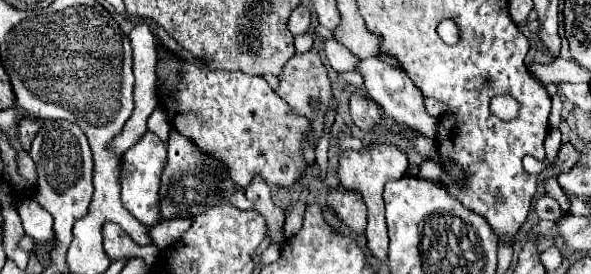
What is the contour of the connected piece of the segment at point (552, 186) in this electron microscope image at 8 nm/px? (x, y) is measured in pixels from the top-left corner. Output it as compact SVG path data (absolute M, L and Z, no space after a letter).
M545 178L544 188L549 196L552 196L560 204L565 215L569 214L569 202L556 178Z

